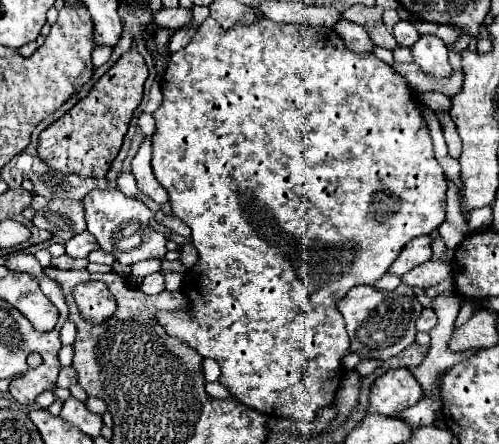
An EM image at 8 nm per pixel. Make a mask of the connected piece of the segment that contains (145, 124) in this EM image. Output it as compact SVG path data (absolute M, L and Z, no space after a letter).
M144 113L138 119L143 139L155 133L155 119L152 114Z

